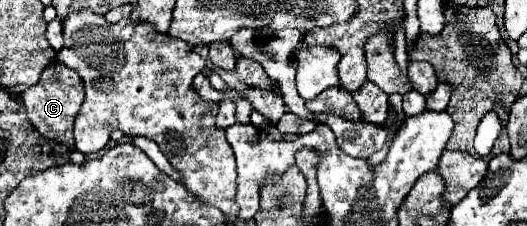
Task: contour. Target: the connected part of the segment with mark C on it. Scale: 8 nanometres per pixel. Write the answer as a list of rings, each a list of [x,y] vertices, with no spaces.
[[[54,61],[42,71],[40,81],[34,87],[26,89],[20,97],[26,105],[28,119],[38,129],[38,133],[42,133],[42,137],[46,137],[48,141],[56,141],[60,145],[66,145],[70,149],[74,147],[74,135],[72,135],[74,119],[76,119],[76,115],[82,107],[82,101],[84,101],[84,83],[76,71],[68,69],[64,63]]]

